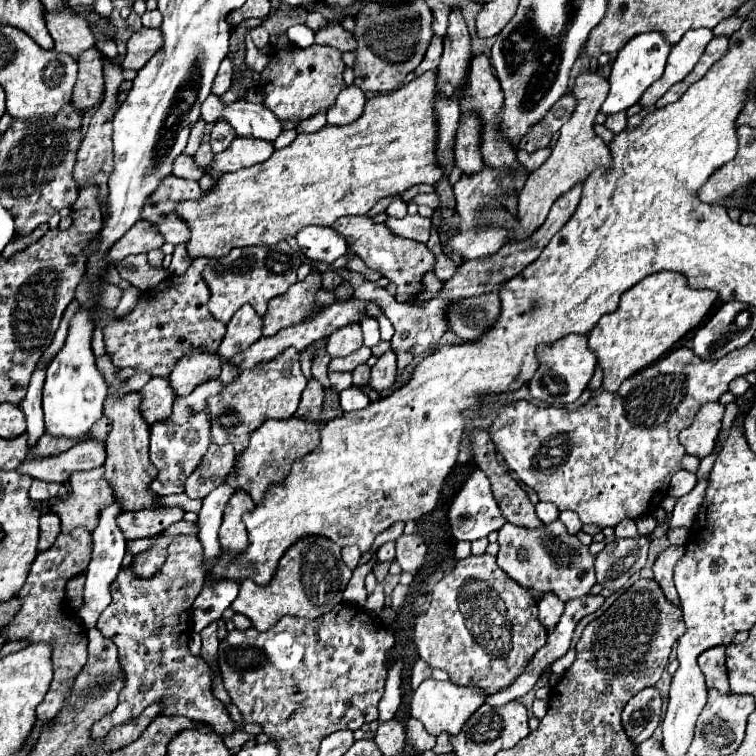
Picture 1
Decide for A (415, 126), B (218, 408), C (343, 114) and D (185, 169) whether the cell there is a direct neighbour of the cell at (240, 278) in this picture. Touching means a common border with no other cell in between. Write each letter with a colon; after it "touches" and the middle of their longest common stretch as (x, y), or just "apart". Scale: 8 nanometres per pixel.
A: touches (246, 246)
B: apart
C: apart
D: apart

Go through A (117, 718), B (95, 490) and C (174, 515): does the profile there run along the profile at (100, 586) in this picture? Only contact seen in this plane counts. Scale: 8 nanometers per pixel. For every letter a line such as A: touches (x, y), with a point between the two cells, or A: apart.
A: touches (110, 594)
B: touches (99, 514)
C: touches (120, 527)

